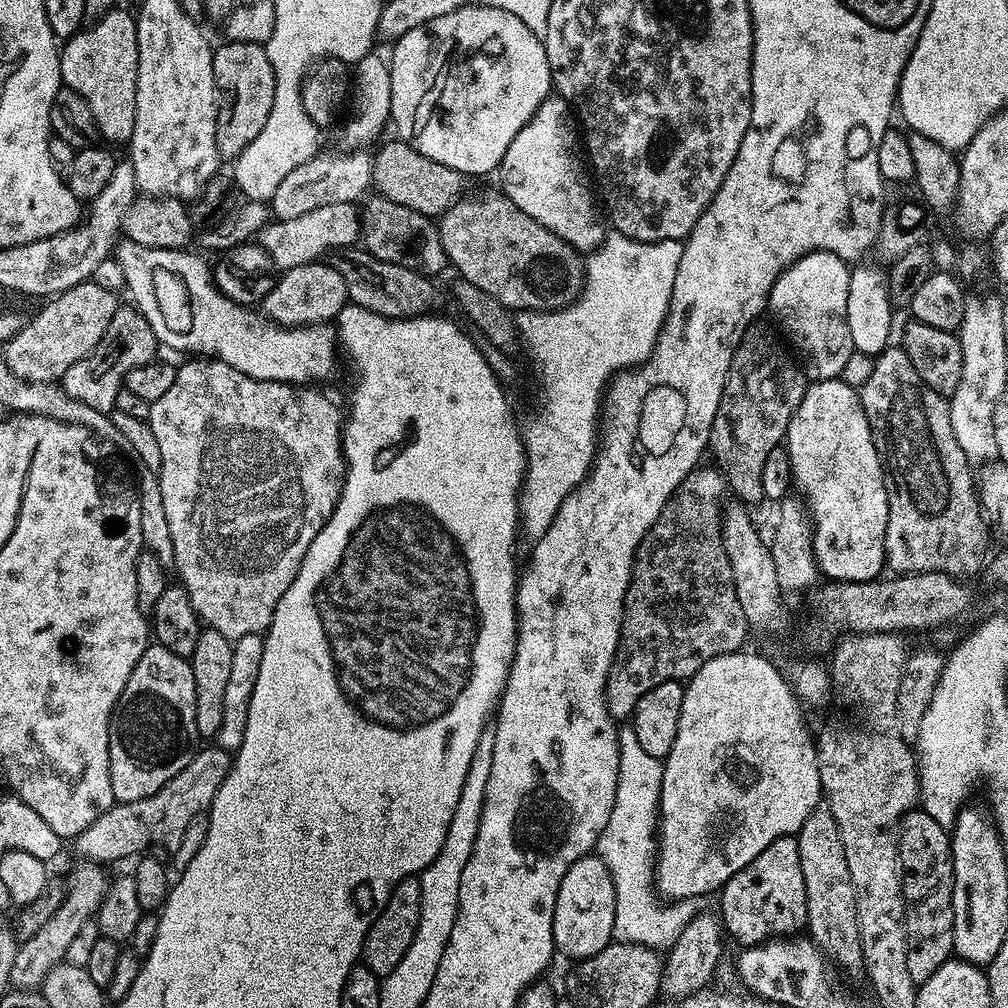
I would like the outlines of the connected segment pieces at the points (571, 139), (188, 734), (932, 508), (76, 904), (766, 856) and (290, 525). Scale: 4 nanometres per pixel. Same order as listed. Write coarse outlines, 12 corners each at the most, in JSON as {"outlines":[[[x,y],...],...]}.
{"outlines":[[[548,95],[510,142],[499,187],[580,253],[606,216]],[[149,643],[108,723],[114,801],[150,798],[201,739],[191,663]],[[899,346],[858,391],[887,567],[977,575],[990,533],[948,400]],[[80,862],[64,901],[19,945],[13,989],[39,989],[95,917],[110,876]],[[796,837],[770,842],[718,893],[740,946],[807,925]],[[188,358],[147,418],[197,616],[267,633],[342,412]]]}

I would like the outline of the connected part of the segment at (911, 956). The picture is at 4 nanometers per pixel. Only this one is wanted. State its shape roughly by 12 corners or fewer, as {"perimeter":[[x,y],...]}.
{"perimeter":[[898,829],[906,967],[919,986],[954,956],[949,829]]}

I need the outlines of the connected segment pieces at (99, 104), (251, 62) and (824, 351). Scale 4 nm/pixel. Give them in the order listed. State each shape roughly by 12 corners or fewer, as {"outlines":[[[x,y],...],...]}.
{"outlines":[[[113,7],[63,41],[63,87],[109,145],[134,134],[136,16]],[[263,44],[212,53],[222,107],[216,145],[232,162],[274,104]],[[798,258],[767,311],[808,355],[813,381],[834,380],[854,351],[849,265]]]}

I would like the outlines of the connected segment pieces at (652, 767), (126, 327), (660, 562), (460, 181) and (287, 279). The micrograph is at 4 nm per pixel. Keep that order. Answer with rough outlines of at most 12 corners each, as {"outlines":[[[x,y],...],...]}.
{"outlines":[[[619,729],[618,790],[594,852],[614,878],[613,937],[667,950],[698,911],[662,902],[664,765]],[[117,307],[102,342],[58,382],[111,413],[130,370],[157,359],[150,322]],[[693,468],[636,551],[608,712],[750,633]],[[398,138],[373,157],[375,191],[443,216],[463,173]],[[322,260],[285,269],[261,301],[284,327],[329,323],[349,303]]]}

